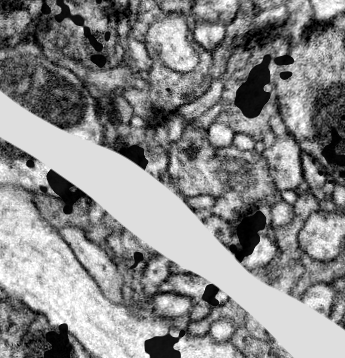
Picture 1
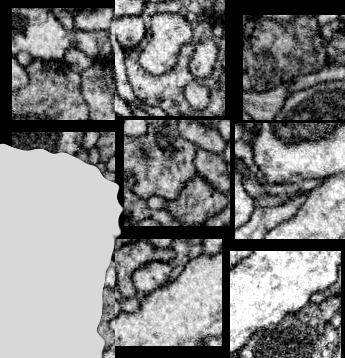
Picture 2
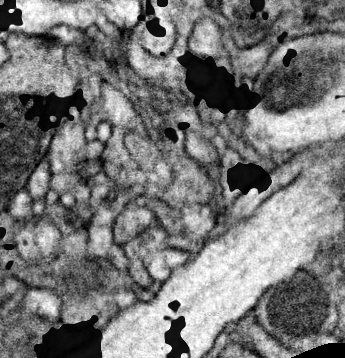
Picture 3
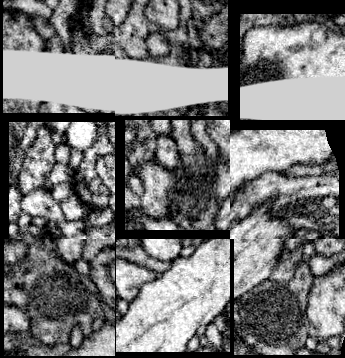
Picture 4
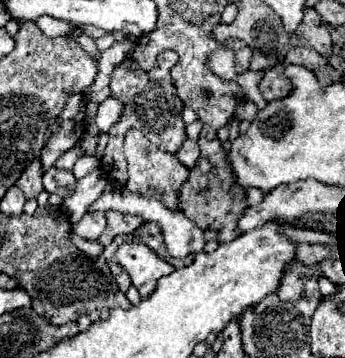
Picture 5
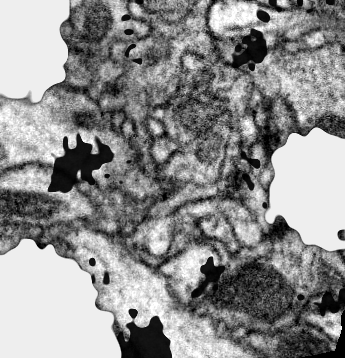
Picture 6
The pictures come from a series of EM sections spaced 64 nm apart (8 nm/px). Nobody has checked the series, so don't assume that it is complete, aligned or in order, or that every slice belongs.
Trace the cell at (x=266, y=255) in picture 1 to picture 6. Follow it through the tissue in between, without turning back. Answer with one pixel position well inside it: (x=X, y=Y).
(x=247, y=229)

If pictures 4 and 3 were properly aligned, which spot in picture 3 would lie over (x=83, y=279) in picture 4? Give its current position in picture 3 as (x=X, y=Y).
(x=112, y=260)

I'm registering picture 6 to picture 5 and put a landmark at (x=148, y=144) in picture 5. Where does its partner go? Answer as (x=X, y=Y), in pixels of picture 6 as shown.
(x=200, y=147)

